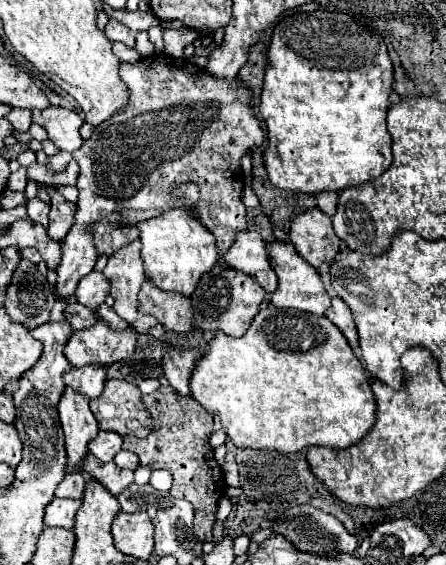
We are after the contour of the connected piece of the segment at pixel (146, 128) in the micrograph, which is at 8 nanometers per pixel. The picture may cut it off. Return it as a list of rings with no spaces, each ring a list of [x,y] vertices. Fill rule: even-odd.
[[[153,53],[137,63],[121,63],[119,77],[129,87],[129,103],[111,115],[107,121],[93,129],[93,135],[83,141],[83,145],[73,151],[73,159],[79,163],[79,209],[75,217],[75,225],[65,237],[61,245],[63,255],[61,263],[57,265],[57,283],[55,295],[57,299],[69,299],[79,281],[93,271],[97,261],[97,251],[91,241],[91,233],[85,229],[87,225],[99,221],[109,211],[125,209],[169,209],[177,205],[175,199],[167,195],[171,185],[193,181],[199,185],[200,198],[197,203],[197,217],[203,225],[215,235],[217,249],[227,253],[233,245],[235,235],[239,231],[247,231],[245,221],[245,205],[241,203],[243,193],[243,173],[241,173],[241,157],[253,147],[263,143],[263,131],[259,121],[251,111],[253,95],[251,91],[237,83],[215,81],[205,69],[197,67],[187,59],[173,59],[165,53]]]

